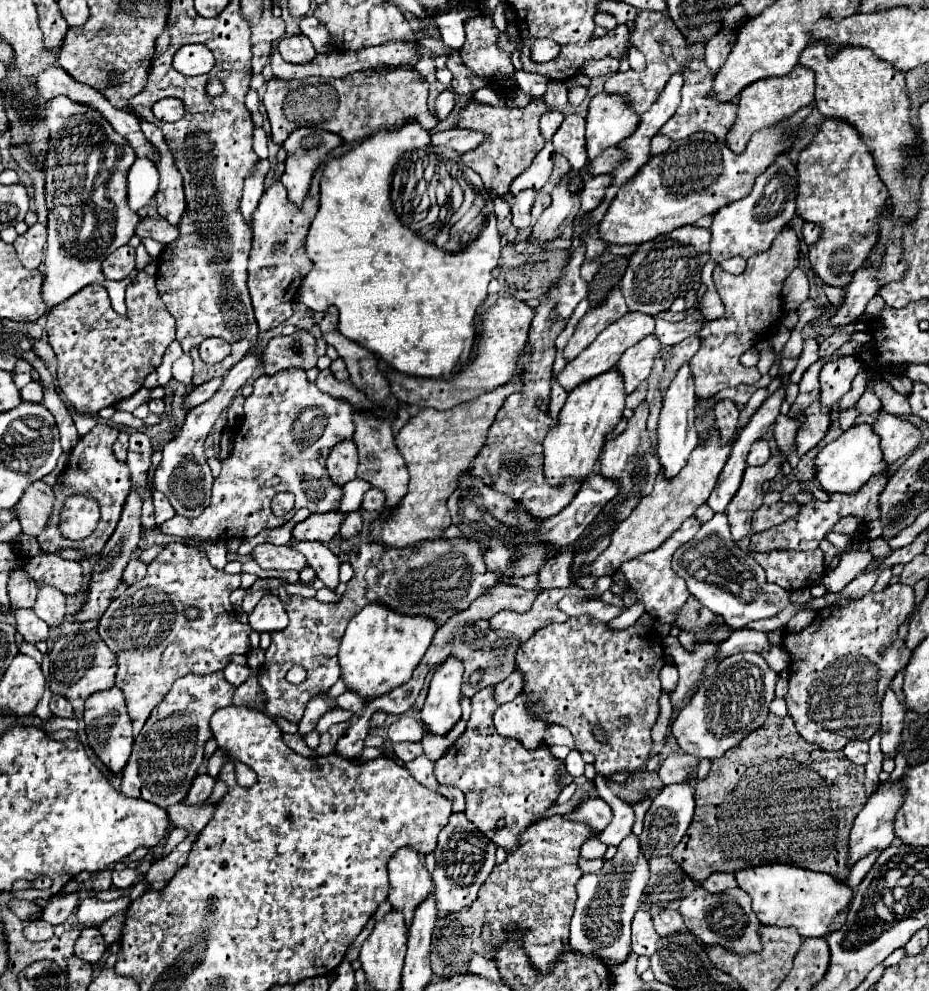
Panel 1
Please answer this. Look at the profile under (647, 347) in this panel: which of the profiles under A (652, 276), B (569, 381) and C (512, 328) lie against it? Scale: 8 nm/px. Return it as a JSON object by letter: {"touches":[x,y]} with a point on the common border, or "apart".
{"A":"apart","B":{"touches":[633,344]},"C":"apart"}

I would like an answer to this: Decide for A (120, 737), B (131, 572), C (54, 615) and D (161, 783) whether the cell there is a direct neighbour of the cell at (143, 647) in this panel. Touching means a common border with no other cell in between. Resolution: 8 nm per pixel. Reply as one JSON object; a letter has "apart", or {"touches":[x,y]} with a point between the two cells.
{"A":{"touches":[127,709]},"B":{"touches":[141,578]},"C":"apart","D":{"touches":[169,690]}}

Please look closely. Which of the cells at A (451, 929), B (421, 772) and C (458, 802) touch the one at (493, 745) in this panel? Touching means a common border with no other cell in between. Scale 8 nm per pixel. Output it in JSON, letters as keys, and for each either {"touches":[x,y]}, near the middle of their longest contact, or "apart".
{"A":{"touches":[523,835]},"B":{"touches":[434,774]},"C":{"touches":[460,790]}}

